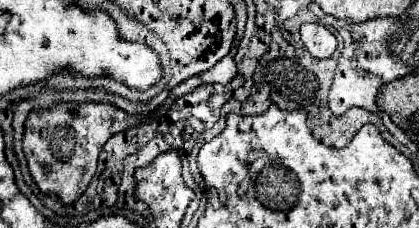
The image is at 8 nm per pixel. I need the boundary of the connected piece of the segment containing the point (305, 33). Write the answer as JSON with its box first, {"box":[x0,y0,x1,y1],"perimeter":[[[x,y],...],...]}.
{"box":[300,23,336,59],"perimeter":[[[306,23],[300,27],[300,35],[306,51],[316,59],[328,59],[336,51],[336,37],[318,23]]]}

